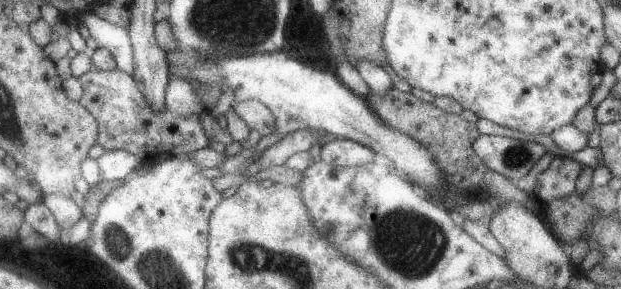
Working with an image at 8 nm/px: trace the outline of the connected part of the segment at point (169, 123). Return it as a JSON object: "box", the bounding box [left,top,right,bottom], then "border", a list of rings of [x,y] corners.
{"box":[81,68,212,164],"border":[[[95,68],[81,78],[86,93],[82,103],[98,118],[101,143],[108,152],[125,149],[149,164],[179,155],[190,155],[211,146],[212,140],[202,123],[202,114],[182,117],[171,109],[159,113],[148,102],[137,79],[117,68],[112,71]]]}

